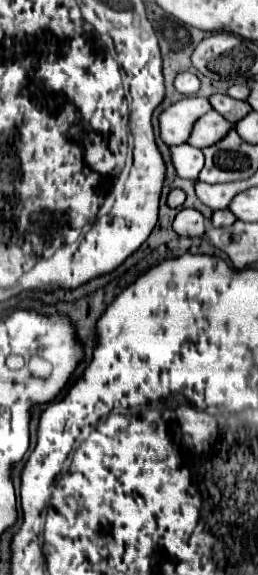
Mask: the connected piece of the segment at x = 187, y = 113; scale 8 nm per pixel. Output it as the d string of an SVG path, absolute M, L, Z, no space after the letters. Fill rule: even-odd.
M190 96L172 104L168 110L160 114L162 140L168 146L186 144L196 118L204 116L208 110L212 110L212 104L208 102L208 98L202 98L202 96Z

